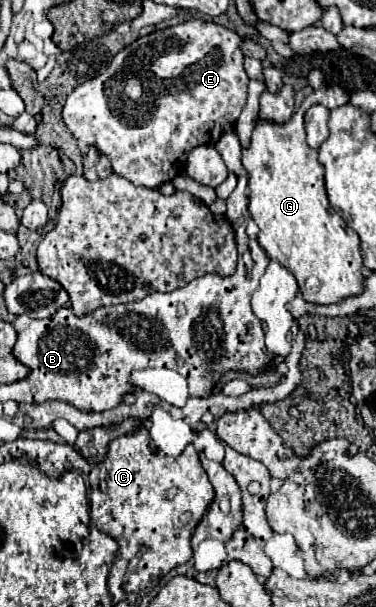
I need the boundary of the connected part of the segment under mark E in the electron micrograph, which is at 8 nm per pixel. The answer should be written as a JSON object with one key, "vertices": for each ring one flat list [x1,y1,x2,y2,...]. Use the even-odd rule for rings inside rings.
{"vertices":[[192,19,176,27,154,31,124,47,108,65,108,69,94,79,78,85,66,99,62,119,80,143,80,147,98,147,112,163,116,175,126,177,134,185,160,187,170,183,186,169,190,149,198,145,214,145,226,131,232,131,240,111,246,105,248,77,242,65,242,37,234,31]]}

